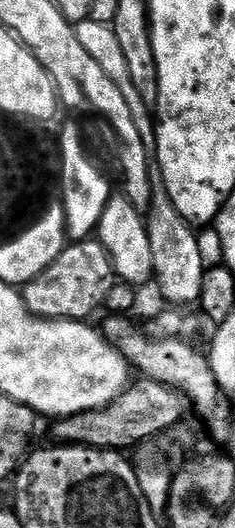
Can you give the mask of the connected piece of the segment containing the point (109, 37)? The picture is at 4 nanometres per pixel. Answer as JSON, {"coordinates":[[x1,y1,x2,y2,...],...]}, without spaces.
{"coordinates":[[86,18,85,21,75,26,75,31,77,40,81,40,81,45,85,47,85,52,89,52,93,60,97,60,97,64,105,71,105,76,109,76,109,80,117,84,121,96,125,96,125,104,129,104,129,113,133,116,133,125,137,127,137,132,141,136,141,144,145,144,145,156,151,160,149,166,151,209,147,214,147,231,152,245,155,285,157,284,162,296,168,301,168,305,177,308,185,308,190,306,189,304,194,305,199,300,201,280,204,278,207,263,203,260,201,246,194,234,196,231,183,221,180,213,173,208,168,189,165,188,161,166,157,159,156,115,152,107,147,106,145,100,141,100,137,87,133,85,129,64,125,60,121,43,115,35,114,25,97,24,92,18]]}

